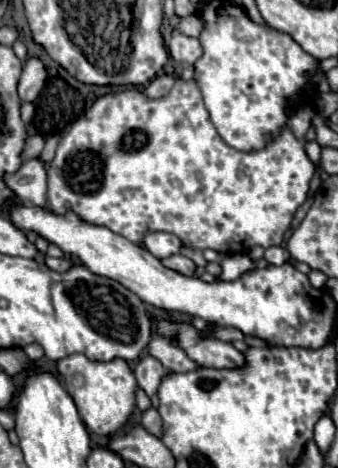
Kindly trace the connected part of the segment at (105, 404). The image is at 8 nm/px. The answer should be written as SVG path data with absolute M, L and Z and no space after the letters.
M74 353L58 361L58 375L66 391L72 395L88 431L96 435L110 435L118 431L130 417L136 403L134 391L138 385L134 373L124 359L114 359L110 363L94 363L86 359L86 355Z

